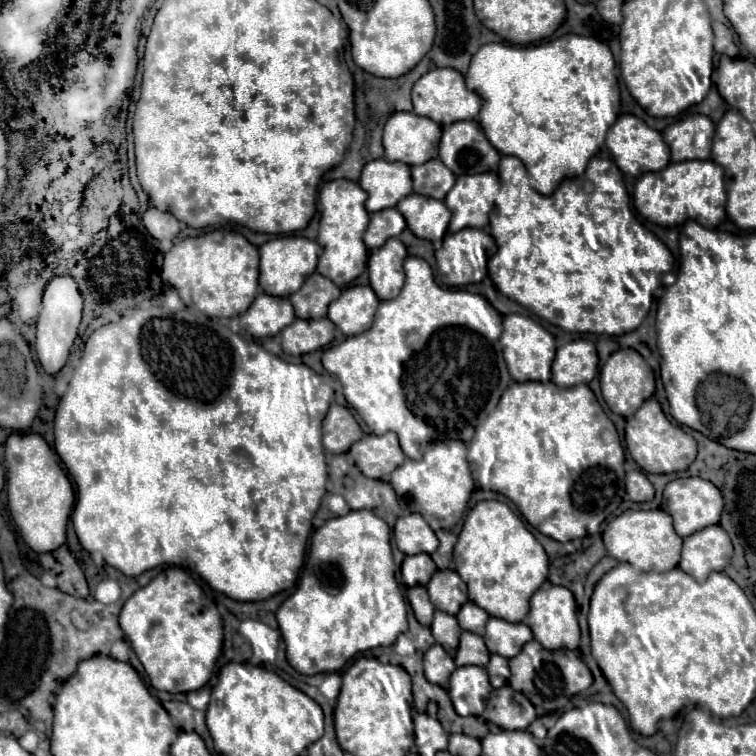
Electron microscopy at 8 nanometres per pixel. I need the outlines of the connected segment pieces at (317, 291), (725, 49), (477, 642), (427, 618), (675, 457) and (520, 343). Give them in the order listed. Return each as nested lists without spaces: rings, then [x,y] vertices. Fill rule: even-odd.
[[[312,273],[302,289],[290,295],[294,311],[300,319],[310,317],[326,317],[328,305],[340,297],[340,289],[320,273]]]
[[[714,23],[712,27],[714,27],[714,33],[716,33],[716,41],[714,41],[716,53],[724,53],[724,55],[736,57],[738,55],[738,47],[734,43],[732,31],[726,25],[722,25],[722,23]]]
[[[462,631],[460,635],[460,645],[458,645],[458,653],[456,653],[456,665],[478,665],[484,667],[490,659],[490,653],[484,645],[484,639],[476,633],[470,631]]]
[[[410,587],[408,589],[408,601],[410,601],[410,607],[414,609],[414,615],[418,619],[418,623],[422,625],[430,625],[432,621],[432,615],[434,615],[434,605],[430,603],[430,597],[428,597],[428,591],[424,587]]]
[[[652,397],[634,413],[626,423],[626,447],[632,459],[646,473],[674,473],[684,471],[696,459],[696,441],[680,425],[672,423],[664,413],[660,403]]]
[[[506,315],[500,345],[504,351],[508,371],[514,381],[542,381],[542,383],[550,381],[556,341],[538,321],[534,321],[532,317],[526,317],[526,315]]]

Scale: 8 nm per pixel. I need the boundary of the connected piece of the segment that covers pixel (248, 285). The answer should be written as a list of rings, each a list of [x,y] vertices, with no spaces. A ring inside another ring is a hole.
[[[214,229],[198,237],[186,237],[174,243],[162,265],[162,281],[174,287],[188,309],[208,317],[242,315],[258,293],[258,249],[238,231]]]

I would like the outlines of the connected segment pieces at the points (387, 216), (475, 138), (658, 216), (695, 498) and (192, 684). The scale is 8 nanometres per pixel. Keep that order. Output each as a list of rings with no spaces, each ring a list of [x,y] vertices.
[[[382,209],[378,213],[372,213],[368,231],[364,235],[366,247],[368,249],[382,247],[386,239],[398,237],[404,231],[404,227],[406,227],[406,219],[402,217],[402,213],[398,213],[398,209]]]
[[[458,121],[446,127],[438,157],[454,175],[496,171],[500,161],[500,153],[490,145],[476,121]]]
[[[682,161],[670,163],[662,173],[644,173],[634,187],[634,207],[656,225],[672,227],[692,219],[706,229],[714,229],[726,217],[724,171],[714,161]]]
[[[686,477],[686,479],[674,479],[664,489],[662,509],[672,515],[674,529],[680,537],[688,537],[690,533],[696,533],[698,529],[704,529],[708,525],[716,525],[720,521],[722,513],[722,493],[716,485],[702,477]]]
[[[170,567],[162,571],[158,577],[154,577],[146,587],[138,589],[122,607],[120,627],[128,637],[132,649],[136,651],[140,663],[144,665],[150,677],[150,685],[158,691],[188,693],[204,687],[210,681],[216,659],[222,651],[222,619],[218,611],[212,613],[212,607],[208,607],[208,601],[202,597],[202,589],[184,569]]]

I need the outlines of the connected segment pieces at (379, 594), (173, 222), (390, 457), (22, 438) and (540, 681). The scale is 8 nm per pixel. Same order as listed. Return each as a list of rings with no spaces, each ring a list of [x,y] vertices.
[[[366,509],[328,519],[320,529],[314,531],[310,553],[296,591],[280,605],[276,619],[286,643],[286,659],[296,671],[304,675],[338,671],[360,651],[392,645],[396,637],[408,629],[408,621],[406,603],[394,577],[390,527],[378,515]]]
[[[150,205],[142,213],[142,221],[144,221],[148,233],[156,239],[176,239],[178,231],[180,231],[180,221],[172,213],[160,211],[154,205]]]
[[[386,433],[380,437],[364,435],[350,447],[350,455],[366,477],[382,481],[386,481],[390,473],[406,461],[406,455],[398,445],[396,433]]]
[[[12,433],[6,441],[6,469],[8,505],[22,539],[36,553],[58,549],[66,541],[66,525],[74,507],[74,491],[56,453],[38,433]]]
[[[528,641],[522,647],[522,653],[518,657],[510,659],[510,687],[524,693],[530,703],[536,707],[538,715],[548,715],[558,709],[562,709],[574,695],[586,691],[592,685],[592,673],[584,665],[584,661],[570,649],[558,649],[550,651],[544,649],[538,641]]]

